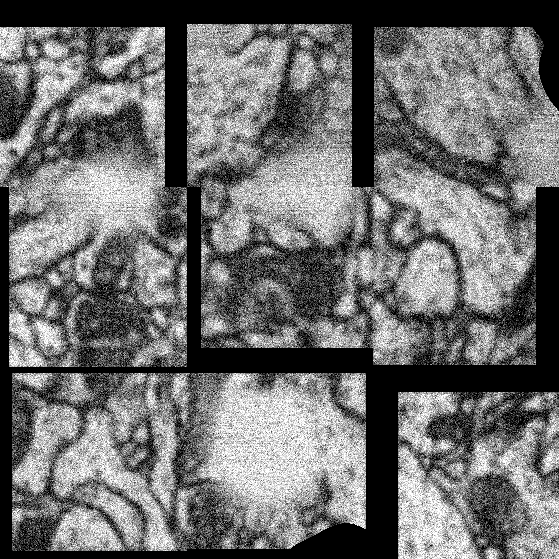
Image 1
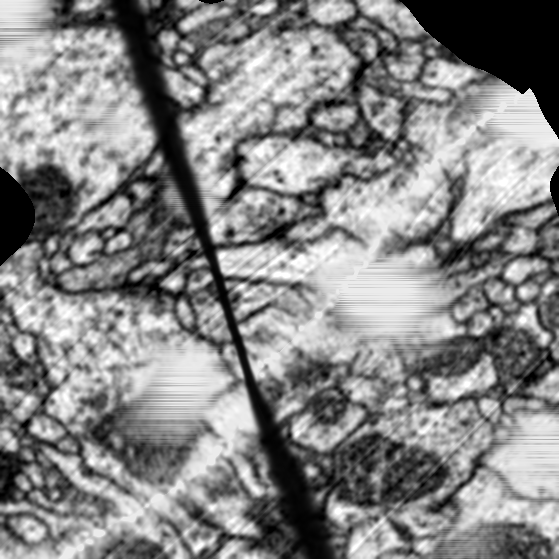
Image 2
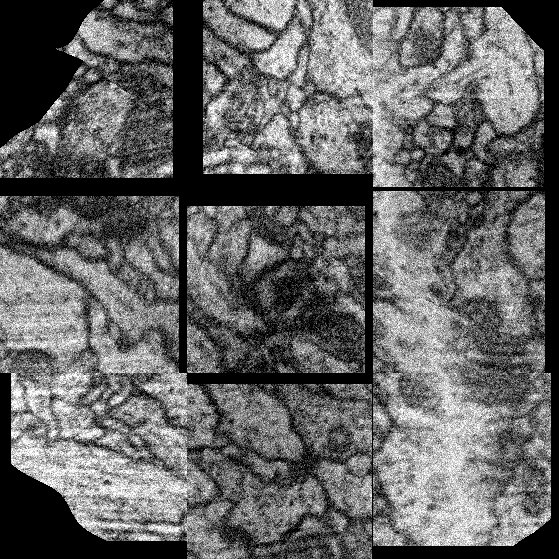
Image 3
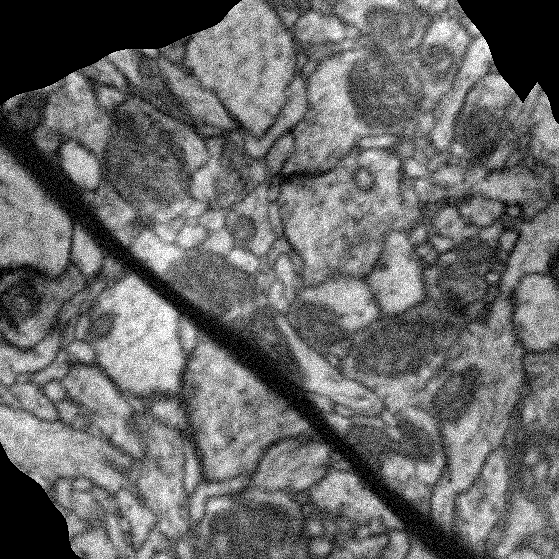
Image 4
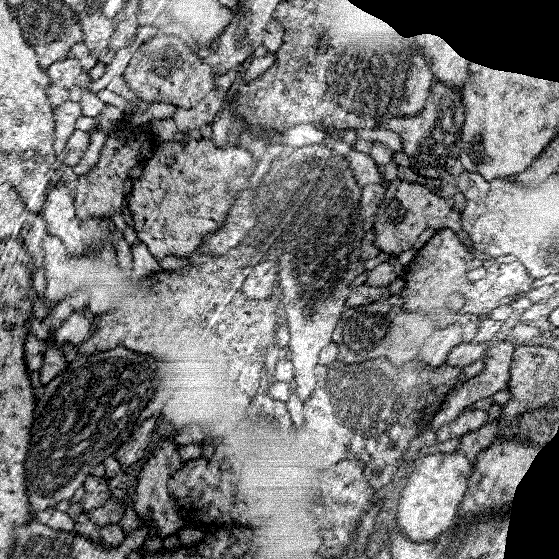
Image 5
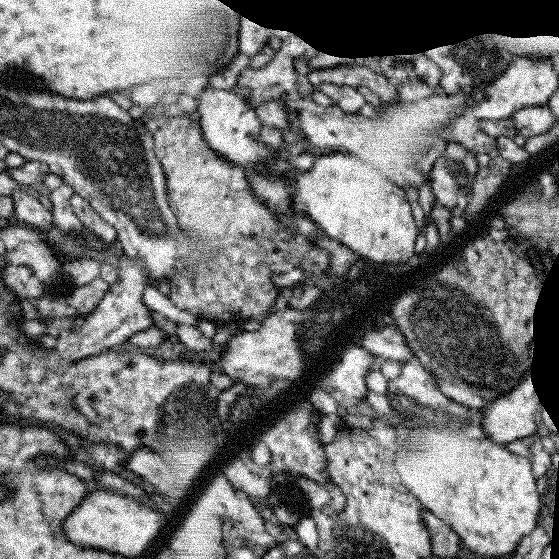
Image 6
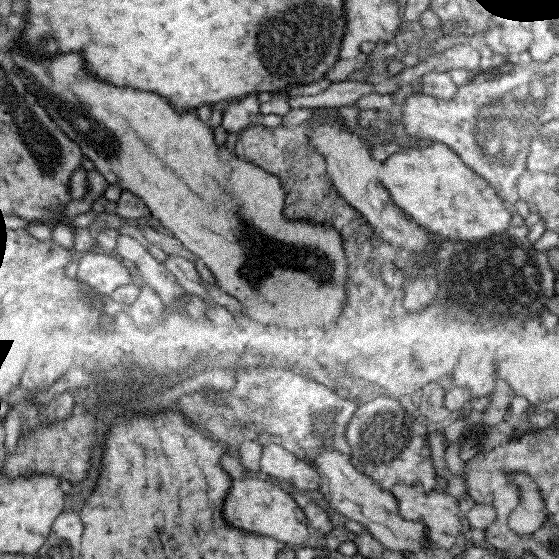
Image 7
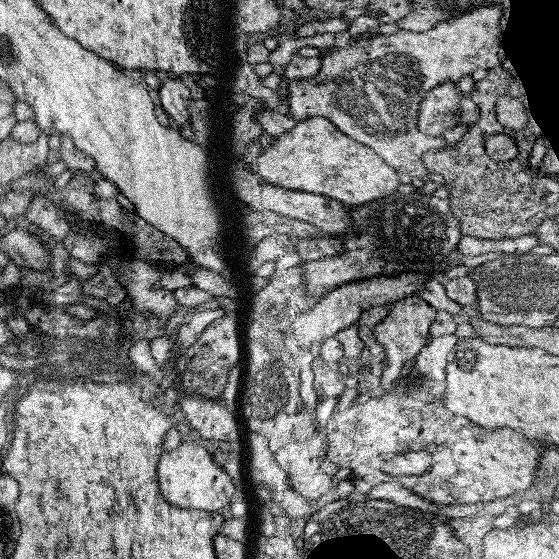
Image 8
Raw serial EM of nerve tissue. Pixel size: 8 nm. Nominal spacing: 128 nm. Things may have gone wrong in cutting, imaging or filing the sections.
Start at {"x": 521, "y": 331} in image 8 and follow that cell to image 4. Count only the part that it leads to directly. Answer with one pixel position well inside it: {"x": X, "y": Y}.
{"x": 223, "y": 178}

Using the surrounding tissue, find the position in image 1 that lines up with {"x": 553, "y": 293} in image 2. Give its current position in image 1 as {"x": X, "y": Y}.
{"x": 231, "y": 504}

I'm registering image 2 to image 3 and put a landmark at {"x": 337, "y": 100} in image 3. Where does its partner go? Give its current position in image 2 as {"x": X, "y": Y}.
{"x": 471, "y": 463}

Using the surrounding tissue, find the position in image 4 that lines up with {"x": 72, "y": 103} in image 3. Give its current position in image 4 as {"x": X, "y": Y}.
{"x": 64, "y": 90}

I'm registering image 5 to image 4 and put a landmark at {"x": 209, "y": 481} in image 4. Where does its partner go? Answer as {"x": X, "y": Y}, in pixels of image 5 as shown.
{"x": 130, "y": 339}

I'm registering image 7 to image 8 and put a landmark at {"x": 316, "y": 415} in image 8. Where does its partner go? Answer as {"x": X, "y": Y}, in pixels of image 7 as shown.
{"x": 445, "y": 463}

